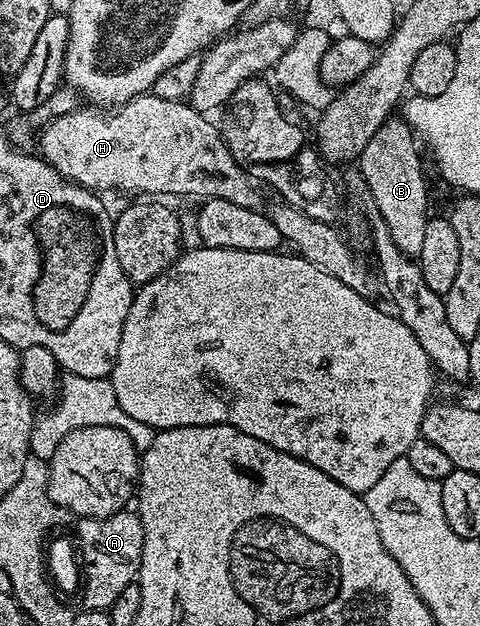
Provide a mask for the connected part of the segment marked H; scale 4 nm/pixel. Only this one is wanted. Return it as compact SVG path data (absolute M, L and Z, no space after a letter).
M143 94L130 100L127 104L115 107L110 111L90 110L94 112L84 112L85 110L77 110L72 113L57 116L49 125L42 129L40 137L42 137L42 149L40 155L42 159L51 164L59 174L66 180L70 180L74 184L79 184L81 188L89 188L95 194L107 194L106 192L147 192L150 198L170 198L166 196L198 196L197 198L224 198L228 202L232 202L236 206L244 206L245 208L259 207L258 196L254 193L256 187L255 181L247 175L245 169L235 162L234 156L228 150L228 146L222 141L221 131L207 118L203 113L197 112L196 109L190 107L189 103L182 100L165 100L153 94Z

